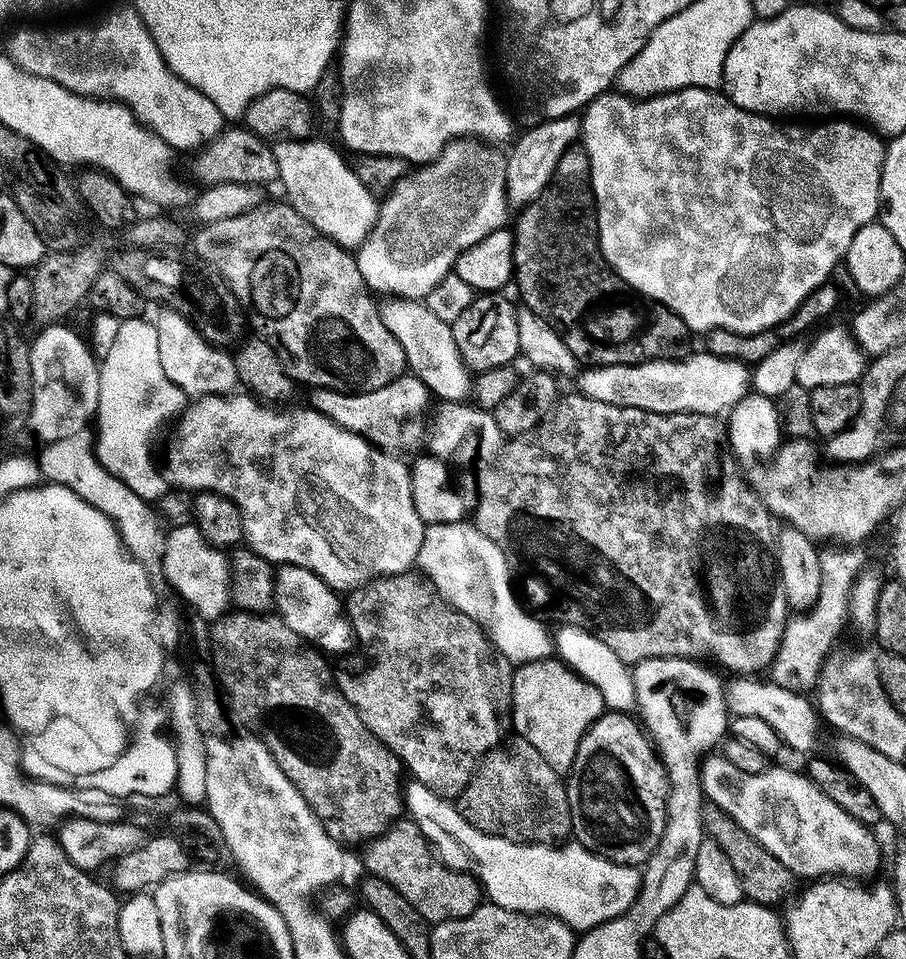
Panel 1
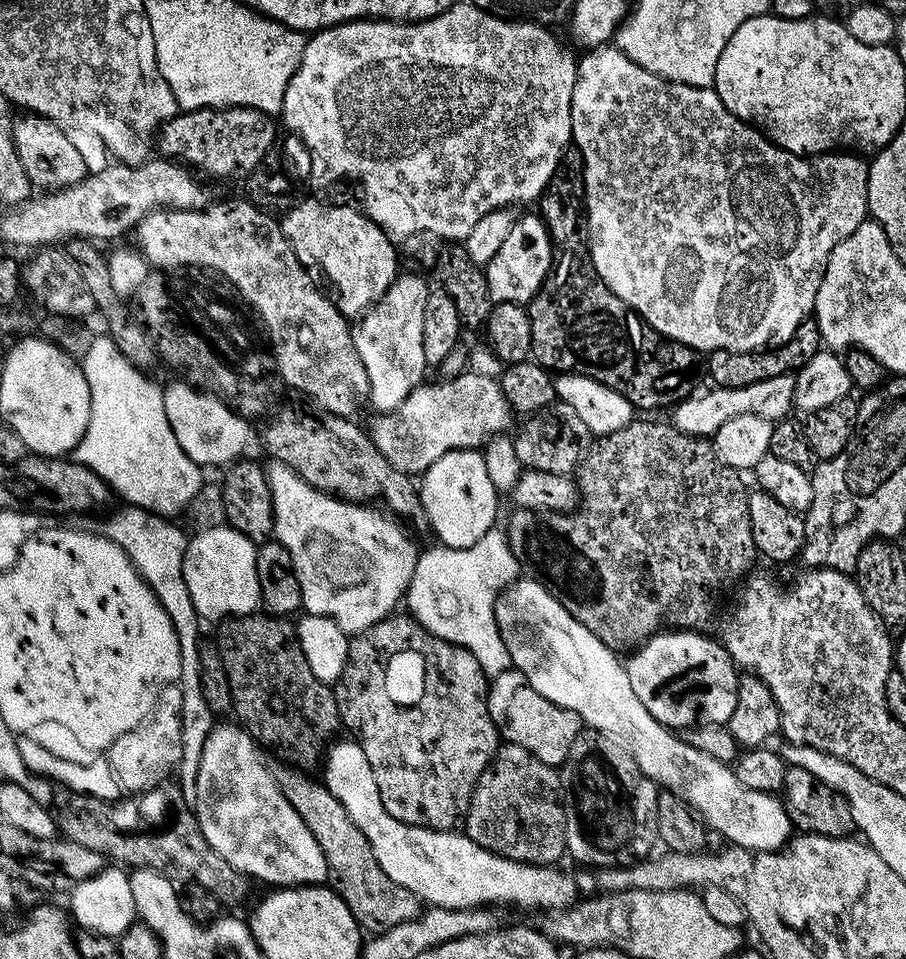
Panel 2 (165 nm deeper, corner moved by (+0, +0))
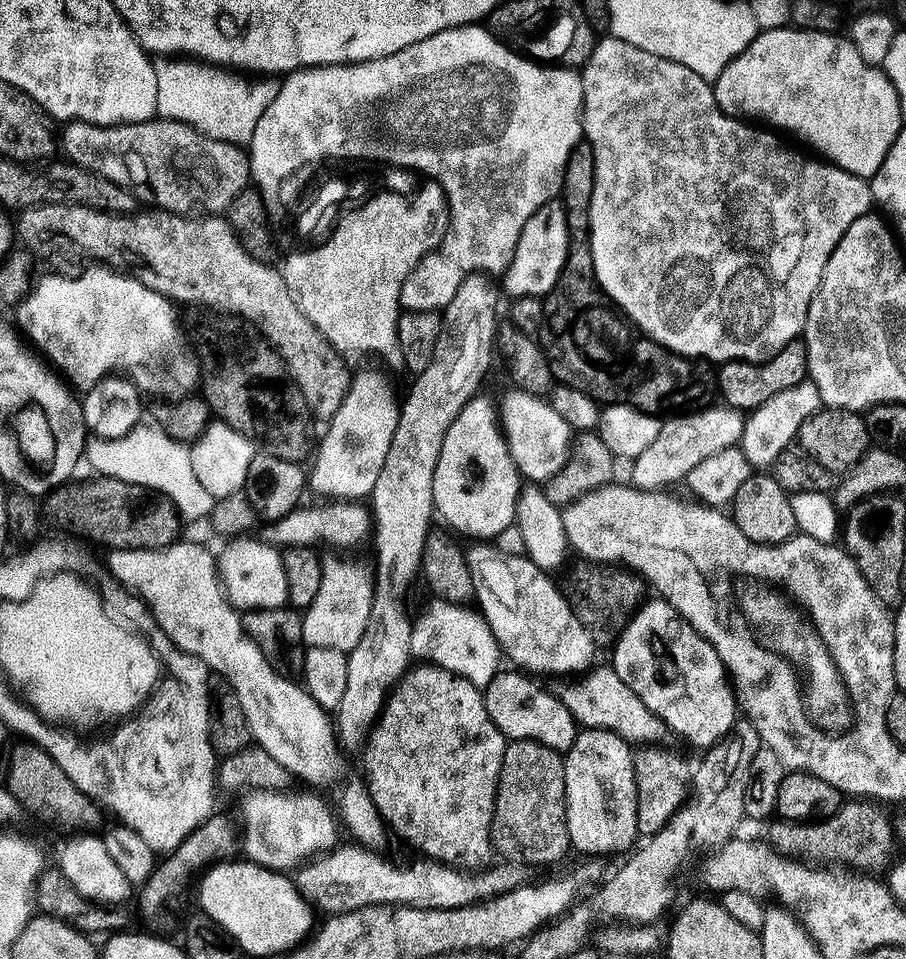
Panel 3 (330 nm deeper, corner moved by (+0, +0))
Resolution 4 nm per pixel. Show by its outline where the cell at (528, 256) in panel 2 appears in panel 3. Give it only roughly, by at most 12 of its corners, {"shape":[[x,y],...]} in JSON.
{"shape":[[563,199],[522,226],[502,274],[509,297],[545,297],[568,257]]}

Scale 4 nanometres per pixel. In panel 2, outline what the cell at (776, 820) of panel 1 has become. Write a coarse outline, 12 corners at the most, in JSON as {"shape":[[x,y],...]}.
{"shape":[[539,579],[497,596],[511,667],[729,845],[774,852],[783,799],[658,723],[621,657]]}

